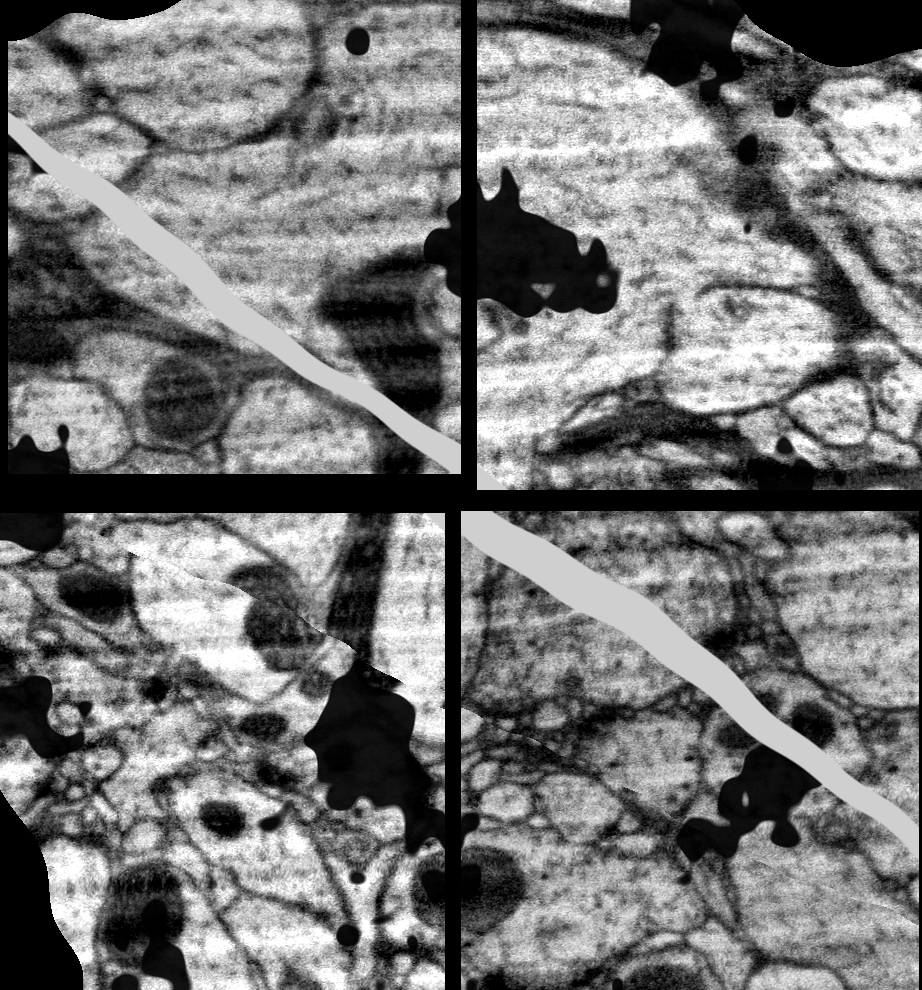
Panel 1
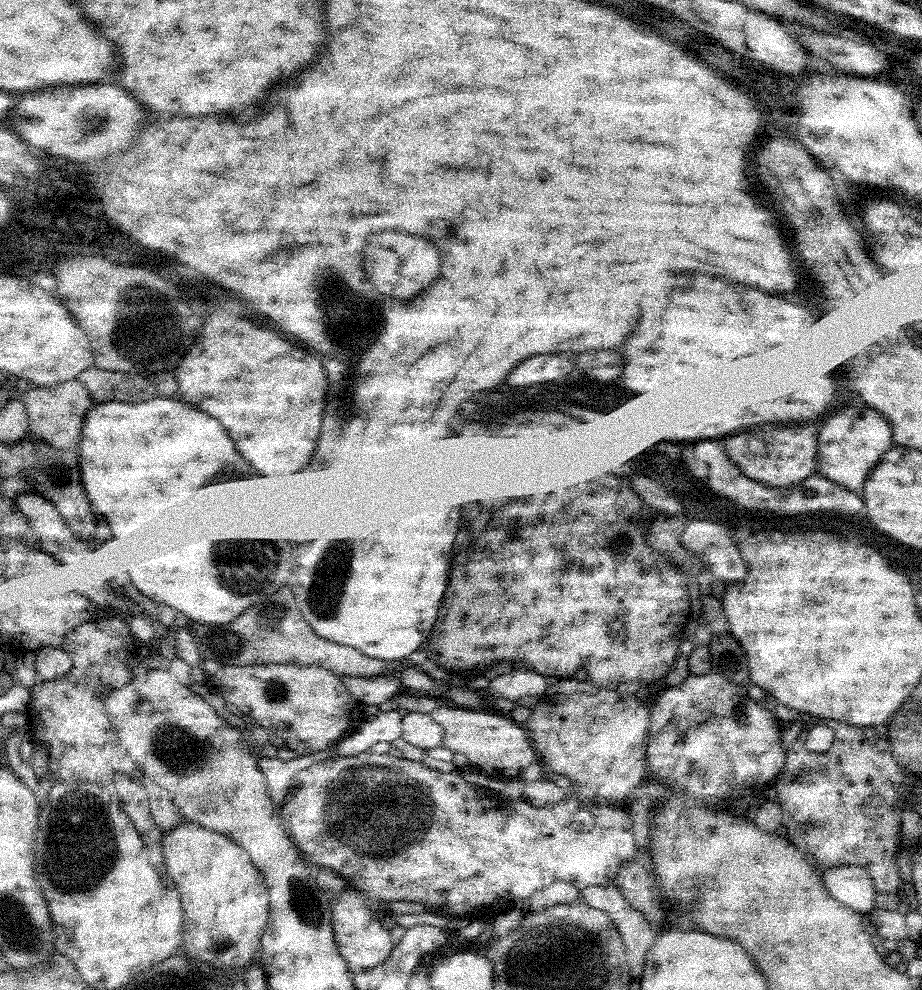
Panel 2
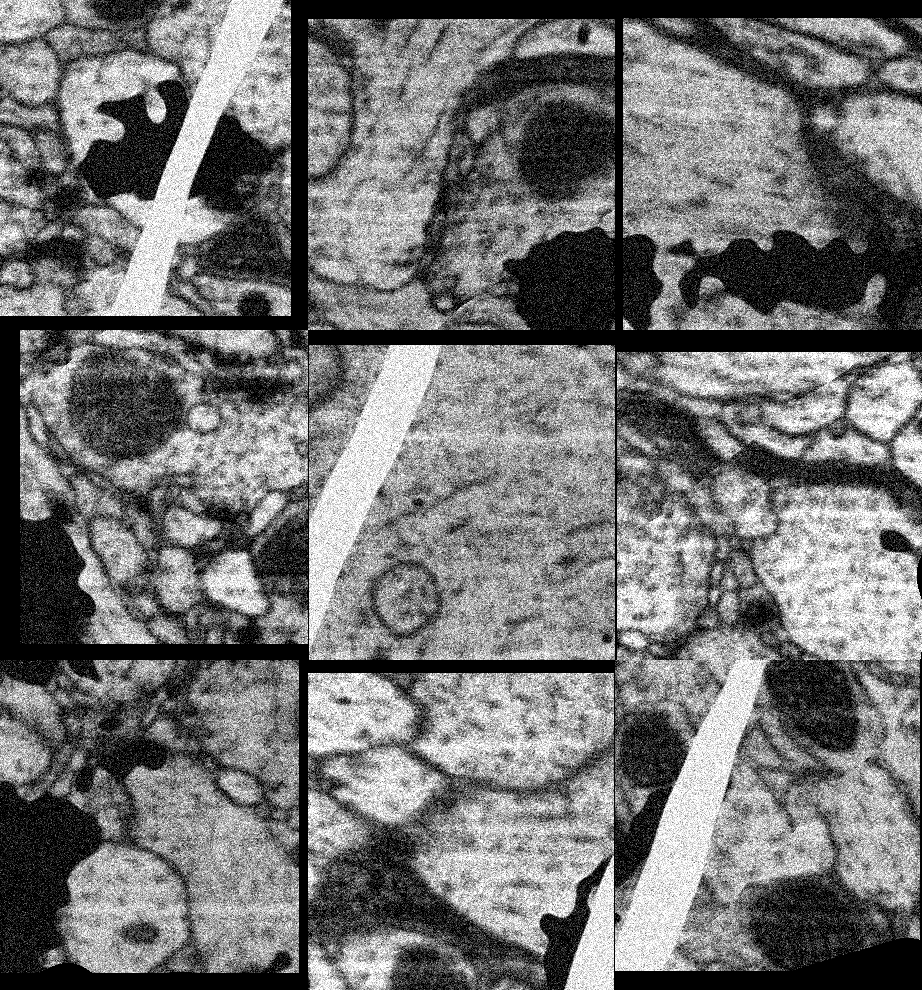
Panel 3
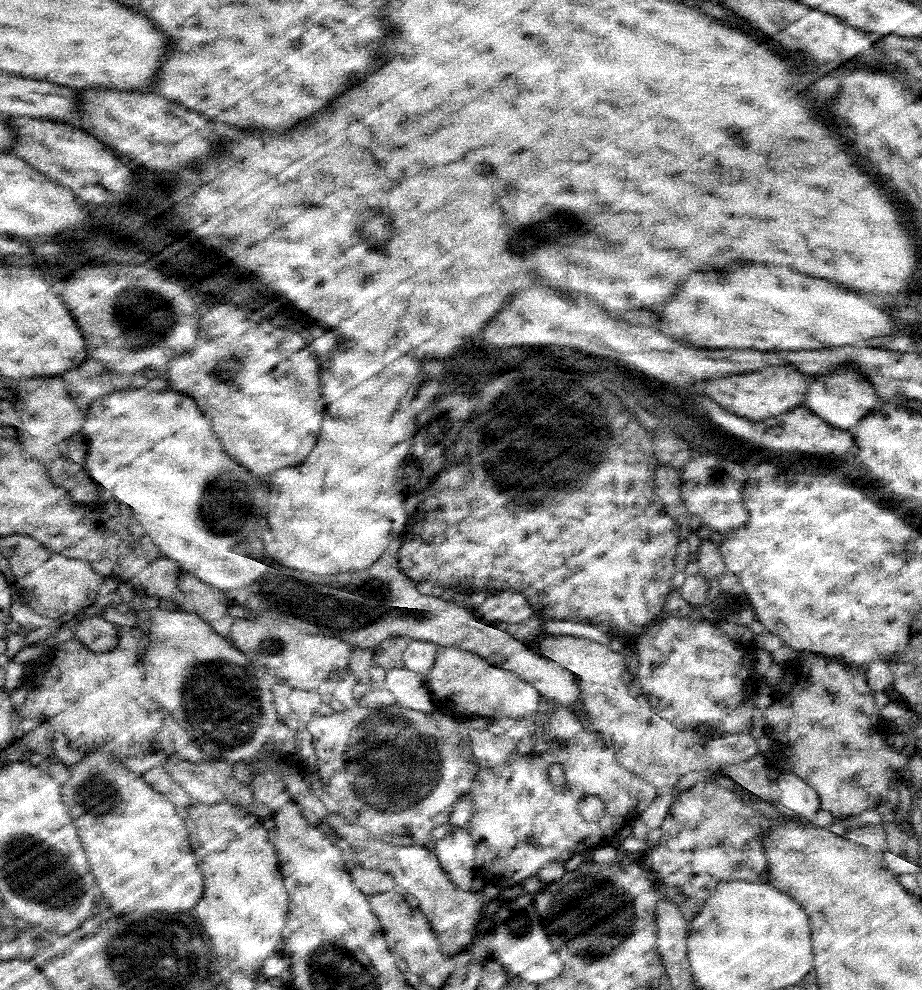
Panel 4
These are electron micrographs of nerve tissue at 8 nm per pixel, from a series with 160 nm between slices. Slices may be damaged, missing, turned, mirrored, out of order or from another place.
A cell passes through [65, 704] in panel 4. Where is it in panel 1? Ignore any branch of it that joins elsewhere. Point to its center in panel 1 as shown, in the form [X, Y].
[164, 745]

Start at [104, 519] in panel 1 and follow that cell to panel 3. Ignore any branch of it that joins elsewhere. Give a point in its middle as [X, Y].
[31, 72]

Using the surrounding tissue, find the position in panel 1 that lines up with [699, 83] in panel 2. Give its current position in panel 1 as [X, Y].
[745, 116]

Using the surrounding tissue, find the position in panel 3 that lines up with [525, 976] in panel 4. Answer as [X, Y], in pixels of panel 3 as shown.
[251, 618]

